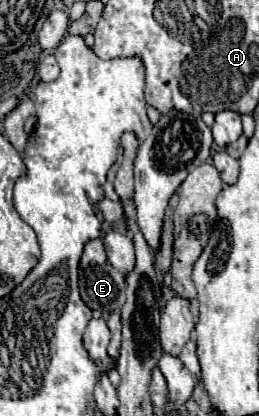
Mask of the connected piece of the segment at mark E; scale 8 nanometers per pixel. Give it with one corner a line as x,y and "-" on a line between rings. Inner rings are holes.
90,240
80,258
80,296
90,310
104,314
116,312
126,300
124,274
118,274
106,258
102,240

